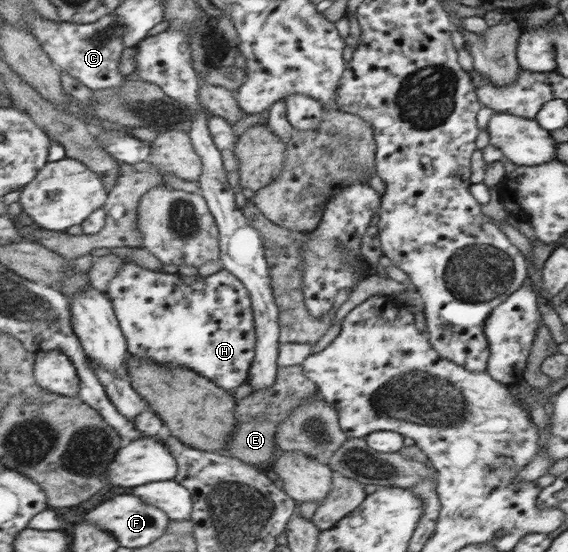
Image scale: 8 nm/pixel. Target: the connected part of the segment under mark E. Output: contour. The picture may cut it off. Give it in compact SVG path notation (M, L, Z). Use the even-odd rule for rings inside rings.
M301 365L278 367L276 380L272 386L257 389L237 402L237 429L226 454L252 465L269 465L281 452L276 439L277 422L289 419L295 408L311 398L323 400L322 393L315 382L304 375Z

